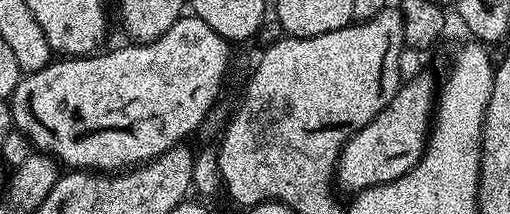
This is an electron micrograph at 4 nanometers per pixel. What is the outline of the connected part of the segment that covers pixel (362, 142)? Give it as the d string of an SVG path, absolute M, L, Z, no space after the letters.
M420 74L409 82L407 79L382 113L374 116L366 128L345 142L340 161L336 163L335 181L339 185L341 182L351 192L359 192L390 180L398 180L398 176L406 176L406 172L418 164L428 147L437 101L438 82L430 75Z

